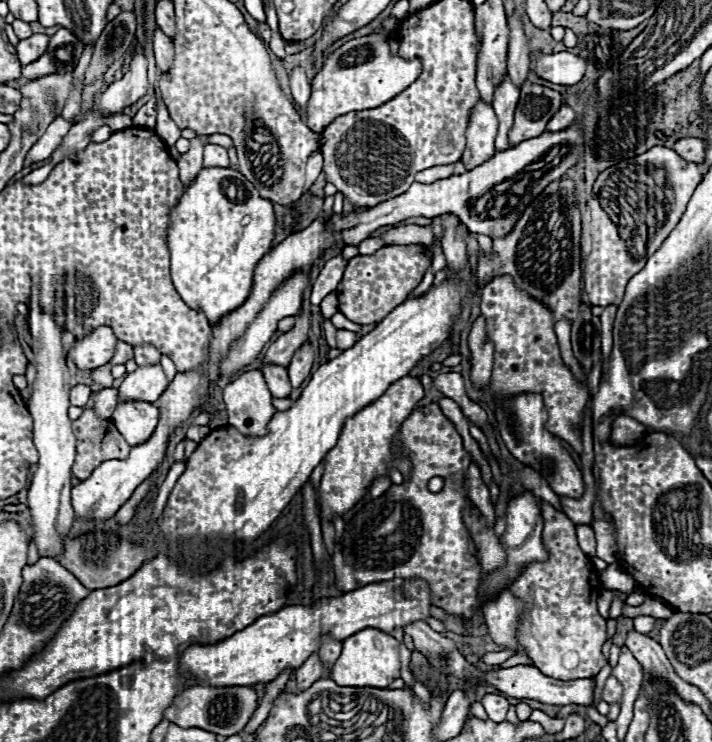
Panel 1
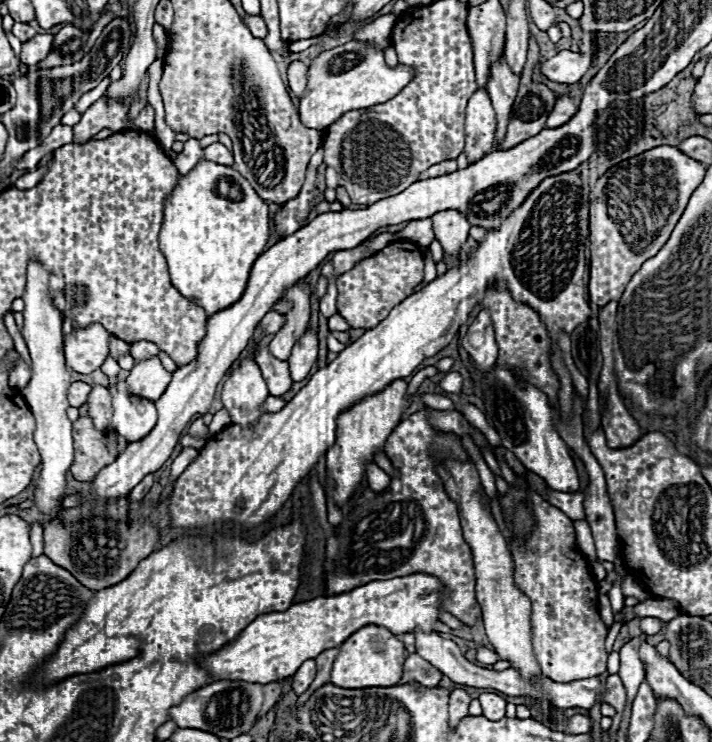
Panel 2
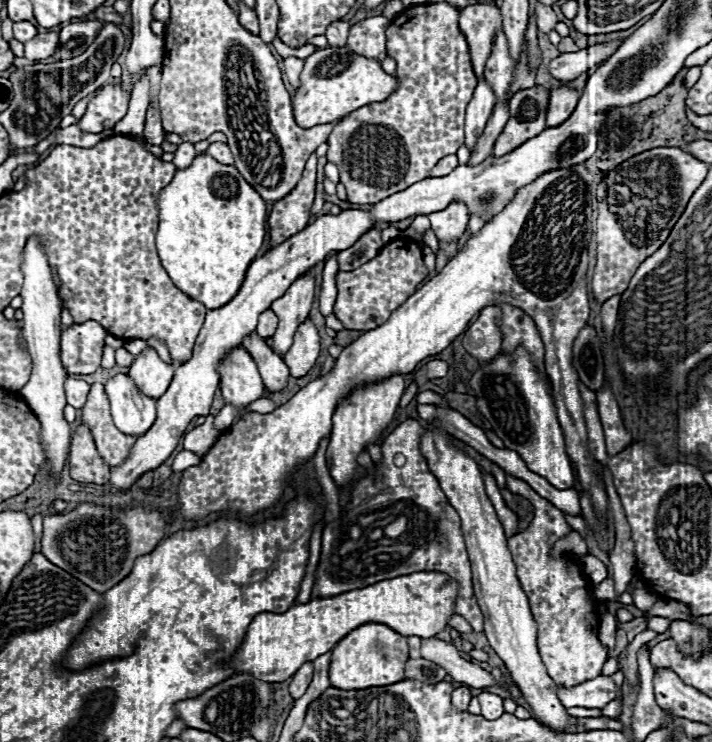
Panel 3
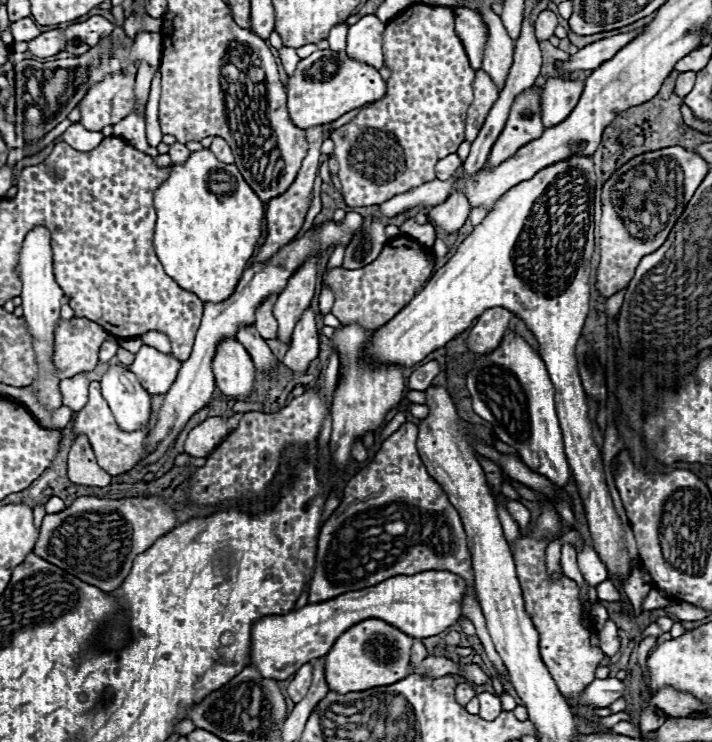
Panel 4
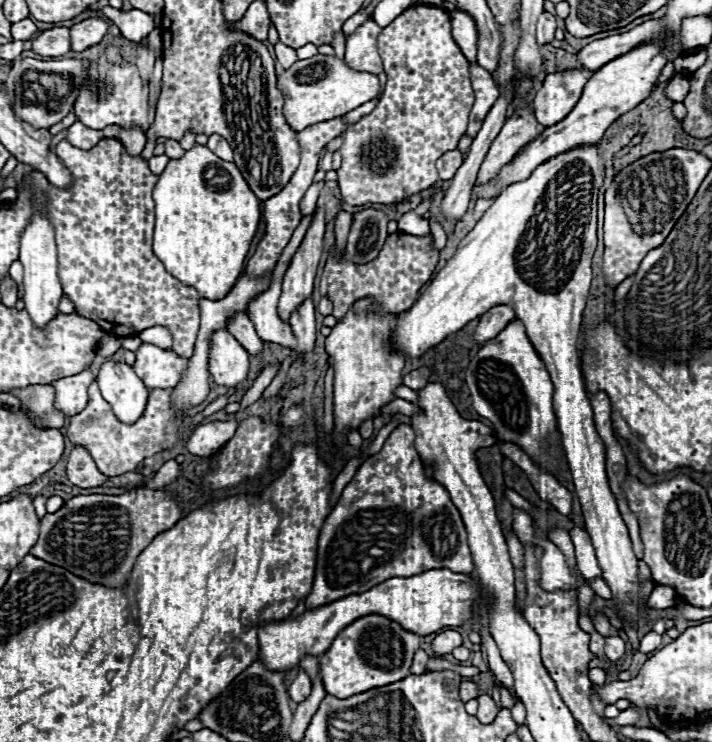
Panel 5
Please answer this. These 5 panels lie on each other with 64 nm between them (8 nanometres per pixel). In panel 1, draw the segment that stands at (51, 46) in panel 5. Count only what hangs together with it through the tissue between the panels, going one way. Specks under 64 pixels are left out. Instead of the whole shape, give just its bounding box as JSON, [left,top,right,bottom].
[16,34,50,64]

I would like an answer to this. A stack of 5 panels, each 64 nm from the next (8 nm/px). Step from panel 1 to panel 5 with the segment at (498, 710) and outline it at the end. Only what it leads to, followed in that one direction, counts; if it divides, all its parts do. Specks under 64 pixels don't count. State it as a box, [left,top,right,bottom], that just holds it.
[478,694,498,724]

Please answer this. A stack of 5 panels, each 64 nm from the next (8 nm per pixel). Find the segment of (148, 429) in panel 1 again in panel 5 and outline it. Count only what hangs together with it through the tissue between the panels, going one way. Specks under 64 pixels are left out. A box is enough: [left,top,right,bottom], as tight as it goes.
[98,362,148,424]

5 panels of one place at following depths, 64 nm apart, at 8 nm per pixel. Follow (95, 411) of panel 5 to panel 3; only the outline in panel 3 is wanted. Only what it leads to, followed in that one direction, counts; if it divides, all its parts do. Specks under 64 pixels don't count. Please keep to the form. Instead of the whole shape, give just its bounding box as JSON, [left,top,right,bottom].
[82,382,136,466]

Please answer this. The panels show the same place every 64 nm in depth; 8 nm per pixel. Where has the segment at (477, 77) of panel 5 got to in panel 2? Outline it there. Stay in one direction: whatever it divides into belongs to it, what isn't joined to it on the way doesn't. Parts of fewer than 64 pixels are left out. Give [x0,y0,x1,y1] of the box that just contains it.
[466,90,496,164]

